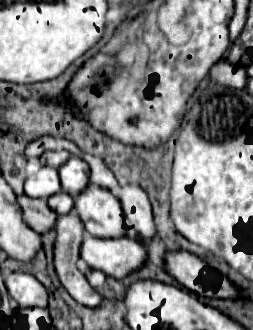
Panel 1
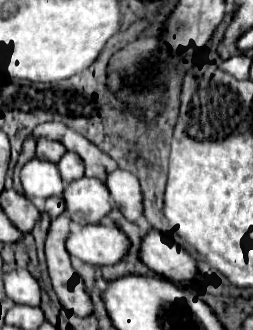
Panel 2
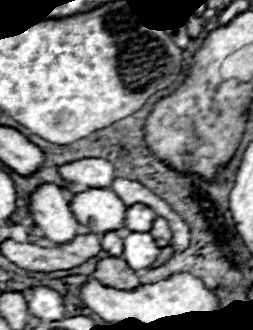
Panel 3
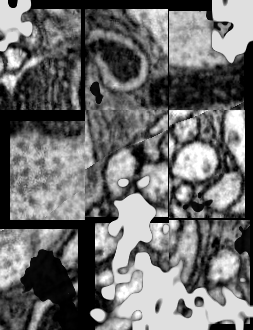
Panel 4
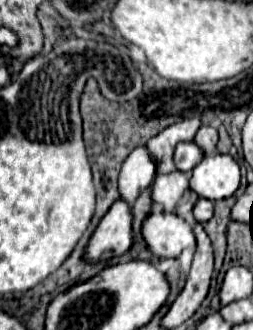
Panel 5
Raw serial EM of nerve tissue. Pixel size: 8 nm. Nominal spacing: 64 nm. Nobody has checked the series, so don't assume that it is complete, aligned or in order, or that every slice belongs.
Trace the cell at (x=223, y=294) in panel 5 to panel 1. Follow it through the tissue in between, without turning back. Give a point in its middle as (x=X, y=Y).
(x=23, y=288)

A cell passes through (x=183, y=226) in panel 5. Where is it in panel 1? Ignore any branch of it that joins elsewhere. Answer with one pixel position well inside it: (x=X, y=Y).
(x=119, y=257)

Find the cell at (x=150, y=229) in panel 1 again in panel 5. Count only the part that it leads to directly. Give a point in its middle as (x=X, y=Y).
(x=138, y=170)

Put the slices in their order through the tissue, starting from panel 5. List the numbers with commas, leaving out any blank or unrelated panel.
5, 4, 2, 3, 1

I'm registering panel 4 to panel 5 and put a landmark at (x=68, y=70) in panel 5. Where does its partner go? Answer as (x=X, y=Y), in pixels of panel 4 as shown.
(x=70, y=60)

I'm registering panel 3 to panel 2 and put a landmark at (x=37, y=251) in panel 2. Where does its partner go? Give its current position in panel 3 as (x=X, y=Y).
(x=75, y=278)

